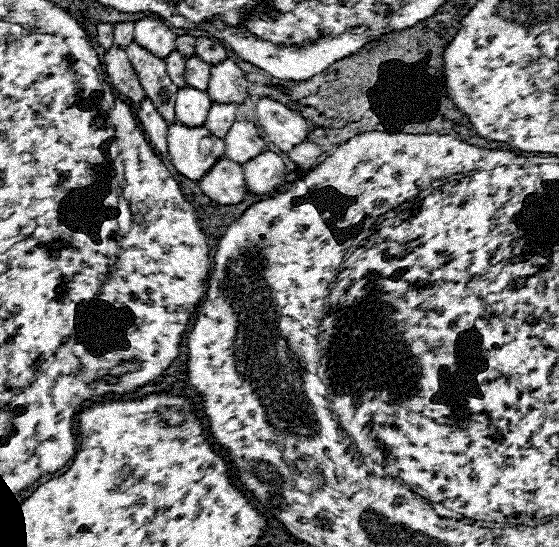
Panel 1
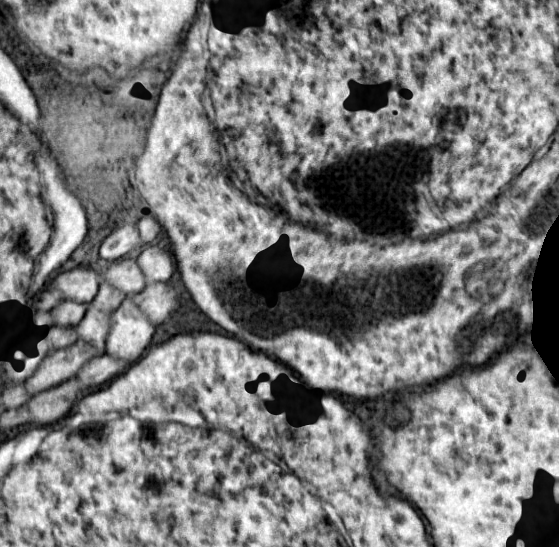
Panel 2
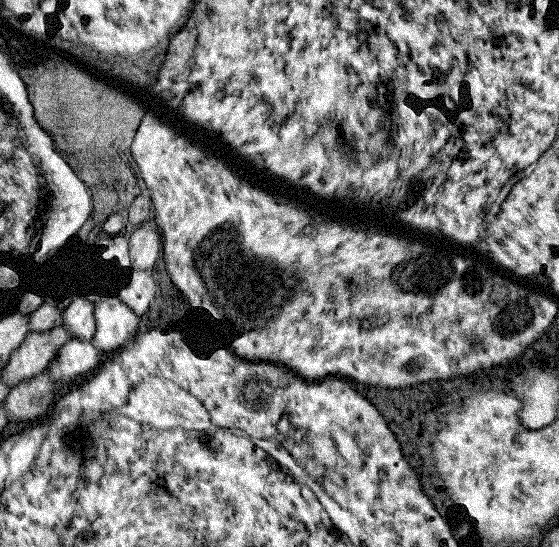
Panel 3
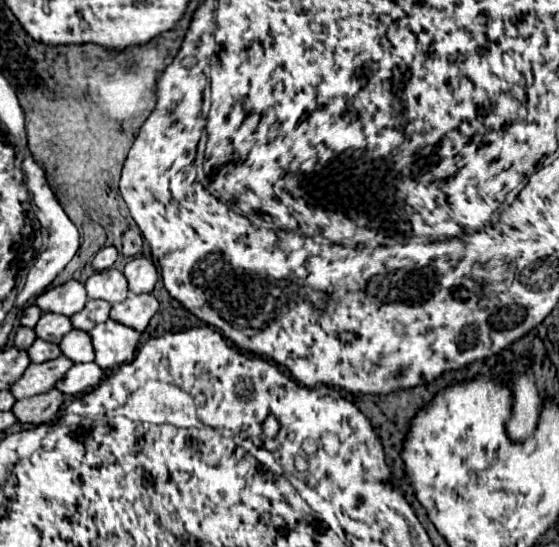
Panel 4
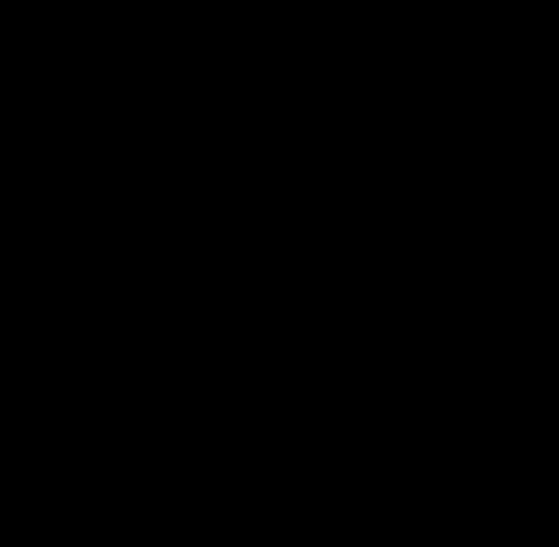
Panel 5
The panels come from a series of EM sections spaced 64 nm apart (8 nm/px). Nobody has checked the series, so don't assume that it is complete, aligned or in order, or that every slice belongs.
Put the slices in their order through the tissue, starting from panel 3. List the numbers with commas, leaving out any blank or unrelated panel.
3, 4, 2, 1

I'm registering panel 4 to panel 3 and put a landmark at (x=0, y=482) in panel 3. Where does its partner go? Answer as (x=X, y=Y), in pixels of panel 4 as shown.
(x=7, y=462)

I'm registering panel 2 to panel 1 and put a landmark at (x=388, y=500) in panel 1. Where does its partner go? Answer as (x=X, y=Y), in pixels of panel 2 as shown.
(x=521, y=203)

